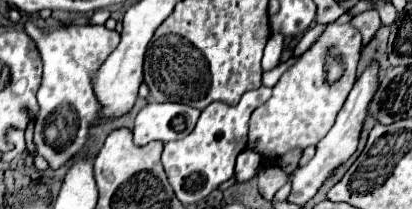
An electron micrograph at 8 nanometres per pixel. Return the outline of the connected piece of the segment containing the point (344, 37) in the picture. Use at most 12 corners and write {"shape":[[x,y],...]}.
{"shape":[[323,34],[249,120],[281,158],[331,130],[355,84],[361,34]]}

